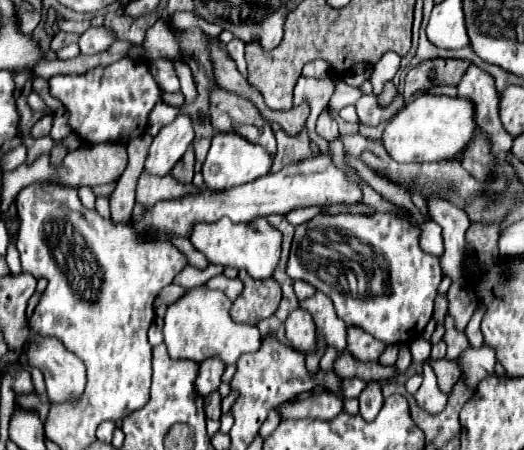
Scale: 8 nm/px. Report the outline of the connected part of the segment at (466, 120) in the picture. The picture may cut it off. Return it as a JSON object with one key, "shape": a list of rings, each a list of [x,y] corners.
{"shape":[[[417,95],[403,107],[383,131],[383,147],[397,163],[425,163],[455,157],[471,139],[477,125],[473,123],[473,105],[465,99]]]}

